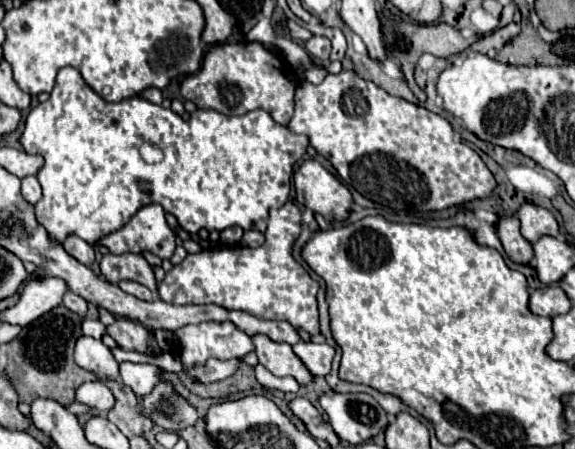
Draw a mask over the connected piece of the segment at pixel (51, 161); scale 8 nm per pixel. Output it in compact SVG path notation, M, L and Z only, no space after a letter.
M64 67L58 71L56 77L56 85L48 97L48 101L40 103L38 107L34 107L30 111L30 115L26 117L26 125L20 137L20 143L24 147L26 153L40 153L44 157L44 167L38 171L38 181L42 185L42 197L40 201L34 205L34 213L36 219L42 227L46 227L46 231L50 233L50 237L54 241L64 241L68 235L78 235L84 237L84 241L88 241L90 245L94 245L96 241L100 241L102 237L118 231L140 207L150 205L150 203L158 203L164 207L164 211L172 213L178 219L178 225L188 231L188 233L198 233L200 229L208 229L208 231L222 231L226 227L242 227L242 229L258 229L258 231L266 231L266 223L268 223L268 211L272 207L282 207L290 195L290 177L294 173L294 165L296 161L306 153L308 147L308 137L306 135L296 135L292 133L288 127L278 125L270 113L266 113L264 109L254 109L246 115L240 117L230 117L224 113L218 113L214 109L196 109L188 121L184 121L180 115L176 115L172 109L164 109L162 105L154 105L142 97L132 97L120 103L108 103L104 101L98 93L94 93L82 79L82 75L72 69L72 67Z

